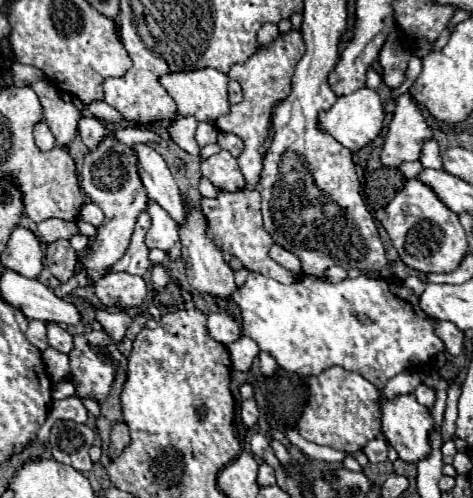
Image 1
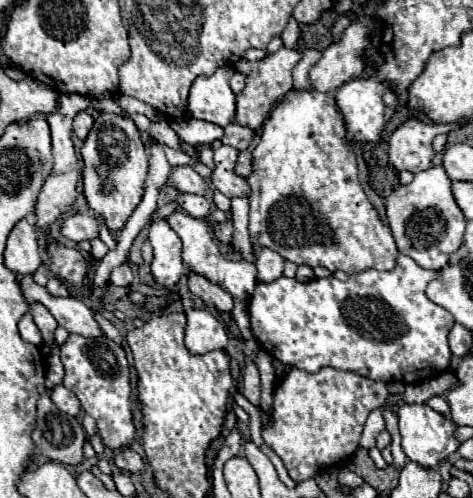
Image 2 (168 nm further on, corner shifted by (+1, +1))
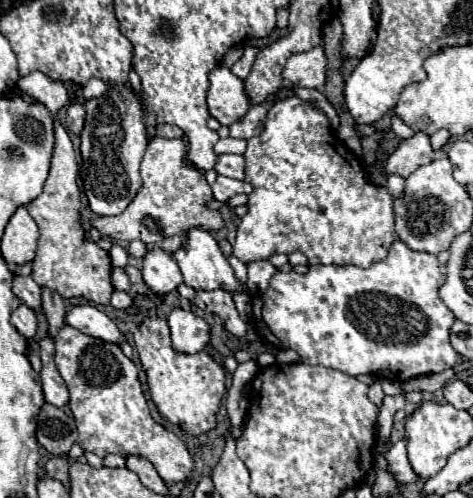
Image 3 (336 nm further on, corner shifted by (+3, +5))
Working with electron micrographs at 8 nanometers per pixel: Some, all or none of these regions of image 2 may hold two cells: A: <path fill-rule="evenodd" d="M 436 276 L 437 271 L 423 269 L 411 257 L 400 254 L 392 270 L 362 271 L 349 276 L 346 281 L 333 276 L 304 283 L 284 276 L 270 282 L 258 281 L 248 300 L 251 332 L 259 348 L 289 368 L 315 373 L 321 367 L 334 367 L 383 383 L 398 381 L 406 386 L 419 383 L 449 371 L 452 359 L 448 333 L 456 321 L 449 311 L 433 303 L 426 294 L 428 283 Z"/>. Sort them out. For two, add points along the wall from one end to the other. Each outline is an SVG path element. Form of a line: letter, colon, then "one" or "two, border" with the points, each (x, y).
A: one

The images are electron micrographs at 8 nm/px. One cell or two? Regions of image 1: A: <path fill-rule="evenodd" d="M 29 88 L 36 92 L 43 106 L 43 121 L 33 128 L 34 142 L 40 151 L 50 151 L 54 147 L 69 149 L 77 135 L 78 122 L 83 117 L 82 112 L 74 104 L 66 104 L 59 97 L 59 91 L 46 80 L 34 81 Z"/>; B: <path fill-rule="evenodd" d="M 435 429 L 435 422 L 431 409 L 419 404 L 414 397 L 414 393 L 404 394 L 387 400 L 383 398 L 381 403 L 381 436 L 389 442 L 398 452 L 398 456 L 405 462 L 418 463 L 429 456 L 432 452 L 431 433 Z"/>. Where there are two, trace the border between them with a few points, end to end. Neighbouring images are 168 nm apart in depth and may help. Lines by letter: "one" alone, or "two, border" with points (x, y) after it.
A: two, border (44, 121), (55, 139), (56, 146)
B: one

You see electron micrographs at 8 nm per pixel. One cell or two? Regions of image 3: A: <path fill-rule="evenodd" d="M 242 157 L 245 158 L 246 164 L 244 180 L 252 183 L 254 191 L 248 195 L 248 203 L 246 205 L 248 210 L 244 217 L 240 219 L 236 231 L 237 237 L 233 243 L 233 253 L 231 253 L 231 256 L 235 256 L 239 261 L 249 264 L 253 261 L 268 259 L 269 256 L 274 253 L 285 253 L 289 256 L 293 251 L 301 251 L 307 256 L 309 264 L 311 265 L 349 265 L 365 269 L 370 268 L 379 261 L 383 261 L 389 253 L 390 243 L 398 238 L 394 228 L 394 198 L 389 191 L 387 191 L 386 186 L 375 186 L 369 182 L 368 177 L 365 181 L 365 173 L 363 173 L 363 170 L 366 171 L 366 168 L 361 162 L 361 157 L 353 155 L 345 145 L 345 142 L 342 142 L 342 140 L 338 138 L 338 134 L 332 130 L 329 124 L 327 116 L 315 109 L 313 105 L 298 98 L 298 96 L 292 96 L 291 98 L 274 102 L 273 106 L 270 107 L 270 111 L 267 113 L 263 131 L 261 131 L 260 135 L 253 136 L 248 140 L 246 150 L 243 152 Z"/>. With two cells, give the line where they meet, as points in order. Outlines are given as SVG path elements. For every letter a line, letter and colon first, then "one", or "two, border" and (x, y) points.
A: one

